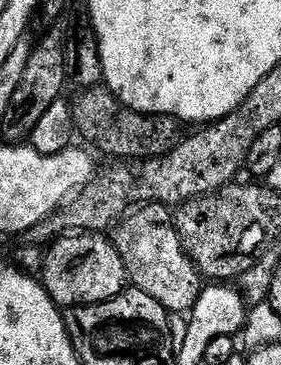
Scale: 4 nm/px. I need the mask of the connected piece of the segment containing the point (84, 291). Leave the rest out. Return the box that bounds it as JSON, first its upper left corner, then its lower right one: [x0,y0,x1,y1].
[41,232,129,307]

